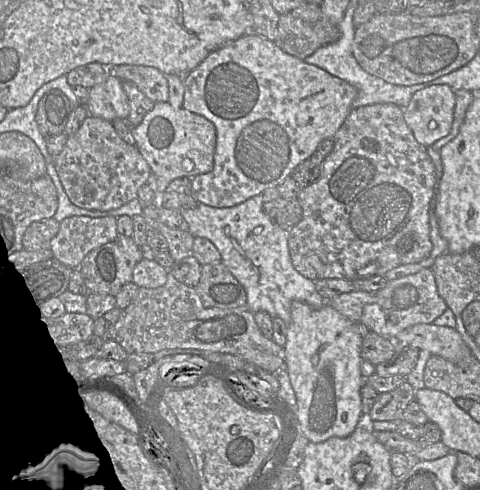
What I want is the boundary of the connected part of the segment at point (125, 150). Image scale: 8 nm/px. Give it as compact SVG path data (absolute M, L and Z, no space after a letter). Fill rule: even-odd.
M90 115L83 121L75 134L68 136L64 148L53 159L53 162L71 203L79 208L97 211L115 210L131 200L137 199L140 187L152 172L137 147L121 139L116 133L112 122Z

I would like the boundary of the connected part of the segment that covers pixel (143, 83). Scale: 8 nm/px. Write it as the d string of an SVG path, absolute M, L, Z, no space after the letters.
M118 65L107 67L121 81L130 81L153 102L168 101L166 76L157 68L141 65Z

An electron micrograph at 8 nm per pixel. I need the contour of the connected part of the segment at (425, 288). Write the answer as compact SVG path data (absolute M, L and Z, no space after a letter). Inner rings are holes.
M423 268L415 274L387 281L386 285L375 293L376 301L365 305L360 323L366 330L390 340L394 340L399 332L413 325L433 323L448 308L438 293L430 268Z

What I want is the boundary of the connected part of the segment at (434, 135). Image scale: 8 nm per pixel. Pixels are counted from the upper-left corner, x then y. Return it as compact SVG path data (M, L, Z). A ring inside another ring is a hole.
M430 85L415 92L403 117L416 141L424 147L447 136L454 120L455 92L449 85Z

